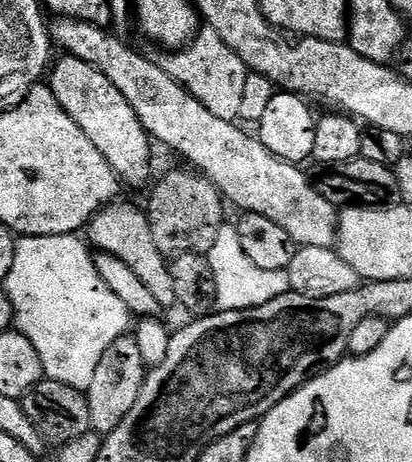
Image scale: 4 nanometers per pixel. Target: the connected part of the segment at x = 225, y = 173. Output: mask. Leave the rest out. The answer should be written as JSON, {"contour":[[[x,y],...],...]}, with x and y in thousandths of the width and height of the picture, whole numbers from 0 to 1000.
{"contour":[[[133,41],[117,61],[121,84],[153,106],[158,119],[182,121],[214,134],[311,212],[311,229],[330,238],[330,255],[350,273],[367,305],[396,312],[422,329],[434,329],[454,357],[481,366],[512,387],[563,444],[587,450],[590,461],[641,463],[660,472],[670,489],[682,489],[709,506],[716,530],[745,537],[777,532],[811,537],[820,515],[823,452],[796,437],[762,407],[755,383],[733,374],[721,355],[670,342],[638,316],[624,292],[595,286],[595,275],[570,262],[524,255],[505,247],[505,236],[437,177],[427,177],[396,152],[379,128],[342,121],[325,104],[313,104],[274,67],[216,52],[201,43]]]}

